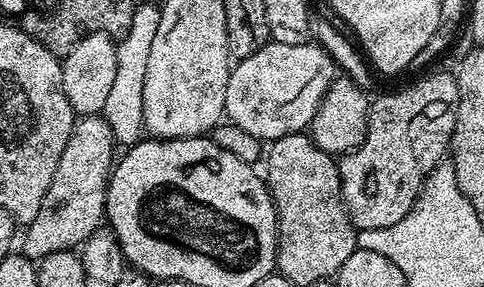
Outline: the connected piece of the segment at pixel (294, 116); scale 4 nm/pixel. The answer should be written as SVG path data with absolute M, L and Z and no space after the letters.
M269 40L260 50L252 50L231 68L229 84L225 88L225 114L230 125L245 128L249 136L258 134L279 134L289 136L306 131L313 116L337 77L337 66L330 54L318 44L281 44Z

